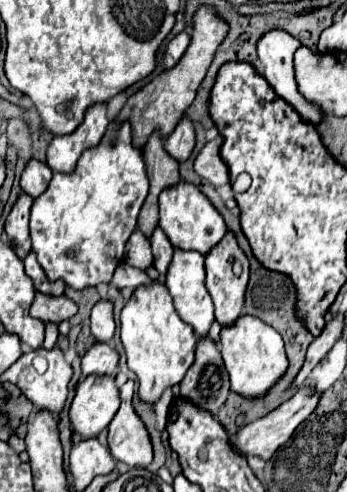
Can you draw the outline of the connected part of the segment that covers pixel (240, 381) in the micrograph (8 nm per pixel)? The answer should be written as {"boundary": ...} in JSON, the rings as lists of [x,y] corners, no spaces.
{"boundary":[[[243,315],[233,327],[221,329],[221,355],[231,379],[231,391],[247,399],[259,399],[267,395],[267,391],[287,371],[287,355],[281,335],[251,315]]]}

